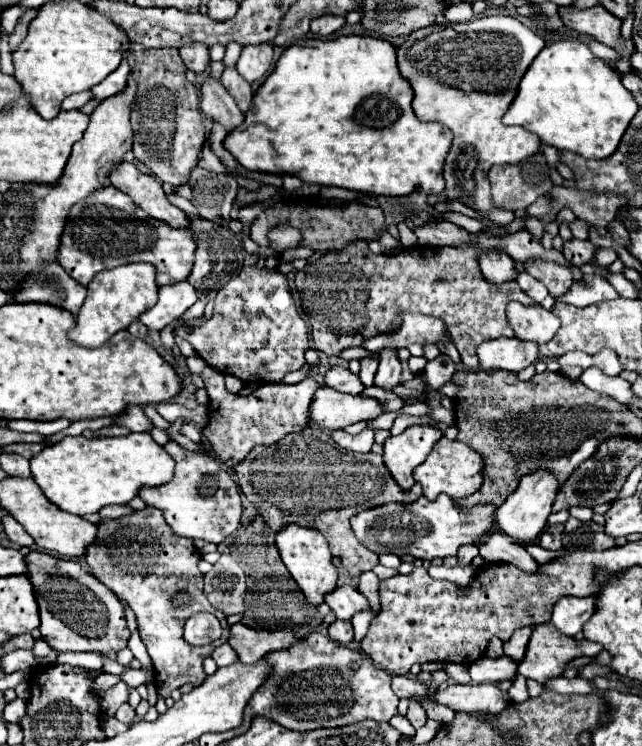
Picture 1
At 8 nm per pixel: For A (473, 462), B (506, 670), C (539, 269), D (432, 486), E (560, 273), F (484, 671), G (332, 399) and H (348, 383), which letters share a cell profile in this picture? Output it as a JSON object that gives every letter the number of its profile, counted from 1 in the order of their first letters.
{"A":1,"B":2,"C":3,"D":1,"E":3,"F":2,"G":4,"H":5}

